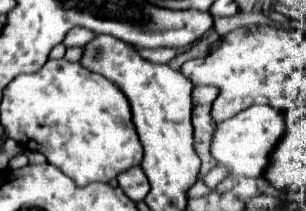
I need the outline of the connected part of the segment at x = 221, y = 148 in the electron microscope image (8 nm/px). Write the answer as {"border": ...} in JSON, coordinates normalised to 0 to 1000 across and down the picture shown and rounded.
{"border":[[[830,493],[706,597],[686,711],[693,711],[693,739],[719,777],[745,787],[752,825],[843,844],[882,787],[882,739],[889,739],[902,682],[915,673],[915,654],[928,645],[928,626],[935,626],[928,531],[915,531],[889,502]]]}

